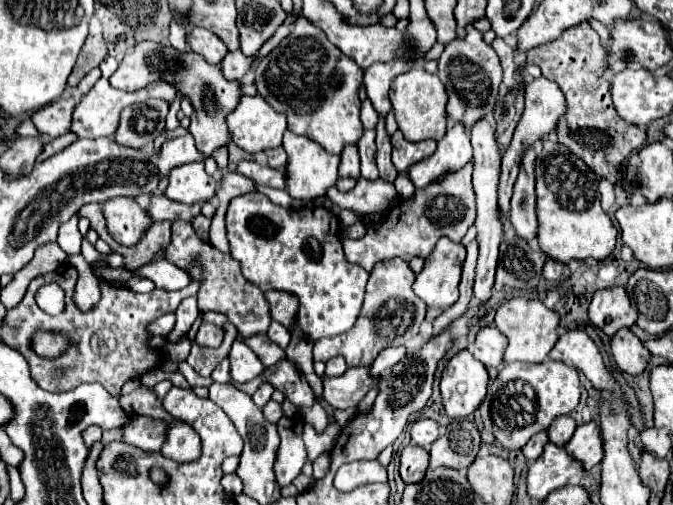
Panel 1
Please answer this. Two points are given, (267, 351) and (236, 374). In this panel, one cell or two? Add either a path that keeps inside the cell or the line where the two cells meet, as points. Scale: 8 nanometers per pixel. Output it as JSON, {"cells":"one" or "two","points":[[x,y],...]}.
{"cells":"two","points":[[237,339],[247,344],[257,354],[265,367]]}

